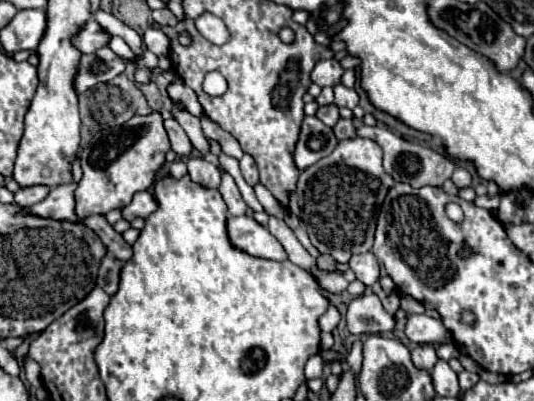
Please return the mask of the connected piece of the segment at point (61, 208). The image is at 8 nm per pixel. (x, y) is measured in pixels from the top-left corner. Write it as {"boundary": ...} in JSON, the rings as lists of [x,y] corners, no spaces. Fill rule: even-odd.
{"boundary":[[[65,184],[65,186],[55,186],[49,190],[49,196],[41,202],[37,202],[31,210],[25,210],[35,214],[35,216],[41,216],[41,218],[55,218],[55,220],[71,220],[71,222],[77,222],[77,216],[75,216],[75,198],[73,198],[73,192],[75,192],[77,184]]]}

